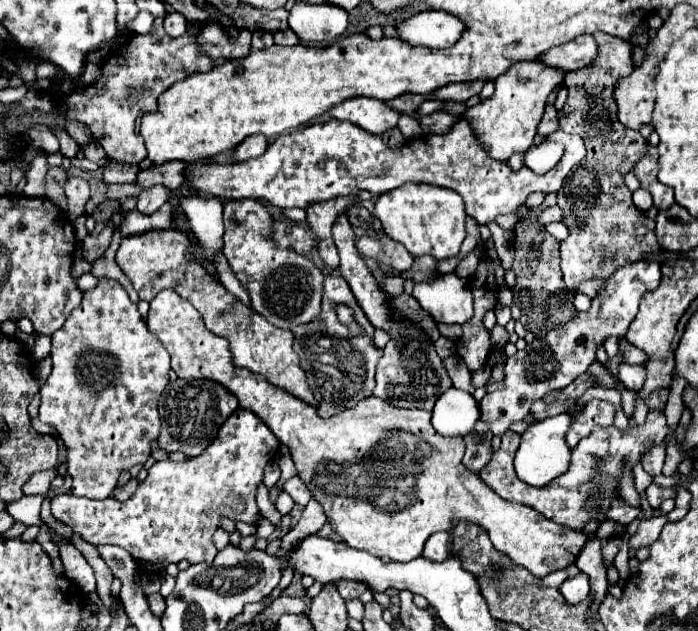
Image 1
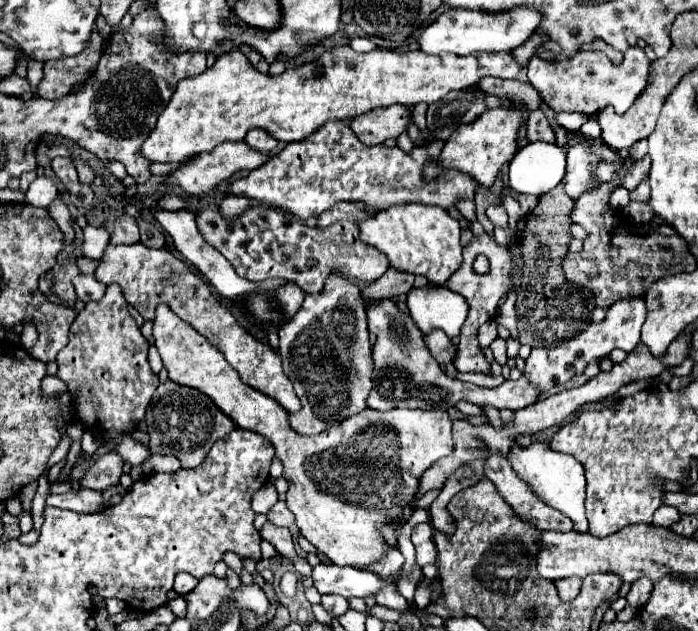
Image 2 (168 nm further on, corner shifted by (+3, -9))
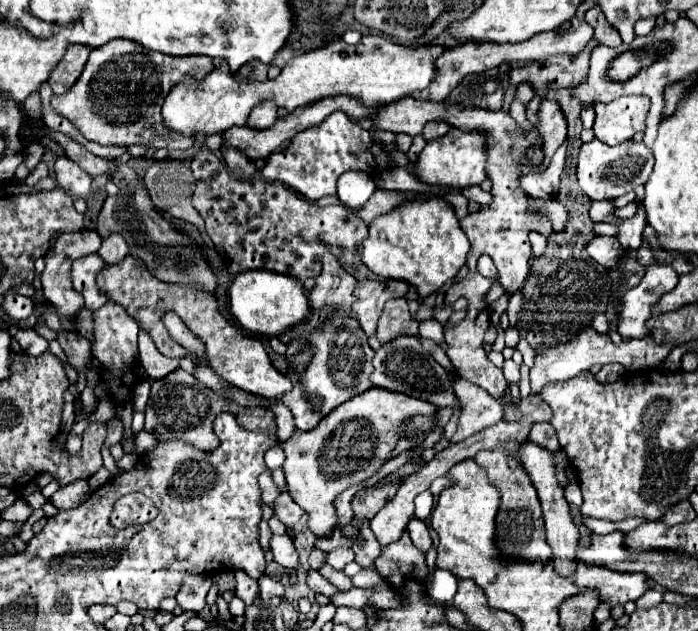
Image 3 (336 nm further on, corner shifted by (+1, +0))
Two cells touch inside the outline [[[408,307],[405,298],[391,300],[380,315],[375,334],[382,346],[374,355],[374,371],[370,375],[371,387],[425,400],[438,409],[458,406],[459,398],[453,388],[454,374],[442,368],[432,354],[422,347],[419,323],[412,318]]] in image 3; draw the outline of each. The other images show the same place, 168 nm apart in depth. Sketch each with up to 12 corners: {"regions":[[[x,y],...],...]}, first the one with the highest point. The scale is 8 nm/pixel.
{"regions":[[[407,299],[388,301],[376,335],[381,344],[419,335]],[[401,335],[374,355],[374,389],[458,406],[454,374]]]}

